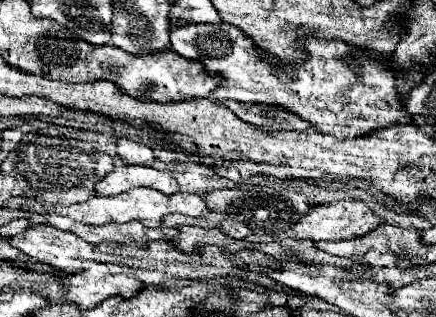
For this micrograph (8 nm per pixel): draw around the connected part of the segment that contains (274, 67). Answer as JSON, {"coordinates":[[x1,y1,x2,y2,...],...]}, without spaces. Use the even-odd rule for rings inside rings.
{"coordinates":[[200,23,200,25,186,25,186,27,172,27,170,29,170,47,174,53,186,59,200,61,208,75,222,77,222,83,210,93,214,101,242,101,242,103,266,103,284,107,302,119,306,119,316,131,324,135,332,135,338,139,352,139,362,137,378,129,386,129,390,125,410,125,410,115,404,111,402,99,396,91,396,73,382,65,380,61,372,59,366,51,352,47,344,41,324,41,324,39,306,39,302,51,306,51,306,59,302,63,286,63,282,59,270,63,258,55,256,43,238,27,230,23],[346,57,360,59,362,75,354,75,346,63]]}

